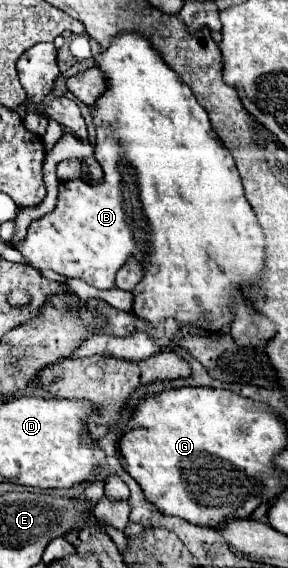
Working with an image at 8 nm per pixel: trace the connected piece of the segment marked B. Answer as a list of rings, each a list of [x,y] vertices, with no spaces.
[[[120,34],[114,38],[112,46],[108,50],[102,50],[96,56],[98,68],[104,70],[104,74],[108,76],[108,90],[104,92],[104,96],[96,102],[94,106],[94,124],[96,124],[96,160],[102,166],[102,180],[98,184],[92,182],[82,182],[80,178],[72,178],[72,180],[64,180],[58,186],[58,202],[56,208],[52,212],[48,212],[42,218],[36,218],[30,226],[28,226],[28,238],[24,240],[24,244],[18,248],[34,268],[40,266],[40,270],[54,270],[58,274],[64,276],[78,276],[82,280],[86,280],[88,284],[100,290],[110,290],[115,287],[116,272],[122,268],[122,264],[126,264],[126,260],[132,256],[136,258],[142,268],[144,268],[144,276],[142,280],[136,284],[136,288],[132,290],[134,294],[134,312],[140,318],[146,318],[150,322],[160,322],[166,318],[174,318],[180,326],[200,326],[204,332],[208,334],[220,334],[220,332],[228,332],[230,324],[234,320],[232,314],[232,300],[234,294],[250,294],[258,288],[258,284],[264,282],[264,264],[262,264],[262,232],[258,228],[258,220],[254,210],[250,208],[246,196],[244,196],[244,188],[240,182],[240,174],[236,170],[234,158],[232,154],[220,144],[220,140],[216,140],[216,132],[210,126],[208,114],[206,110],[196,102],[192,90],[180,80],[180,76],[176,76],[176,72],[172,72],[172,68],[168,68],[162,60],[162,56],[148,44],[148,38],[140,36],[140,34]]]

